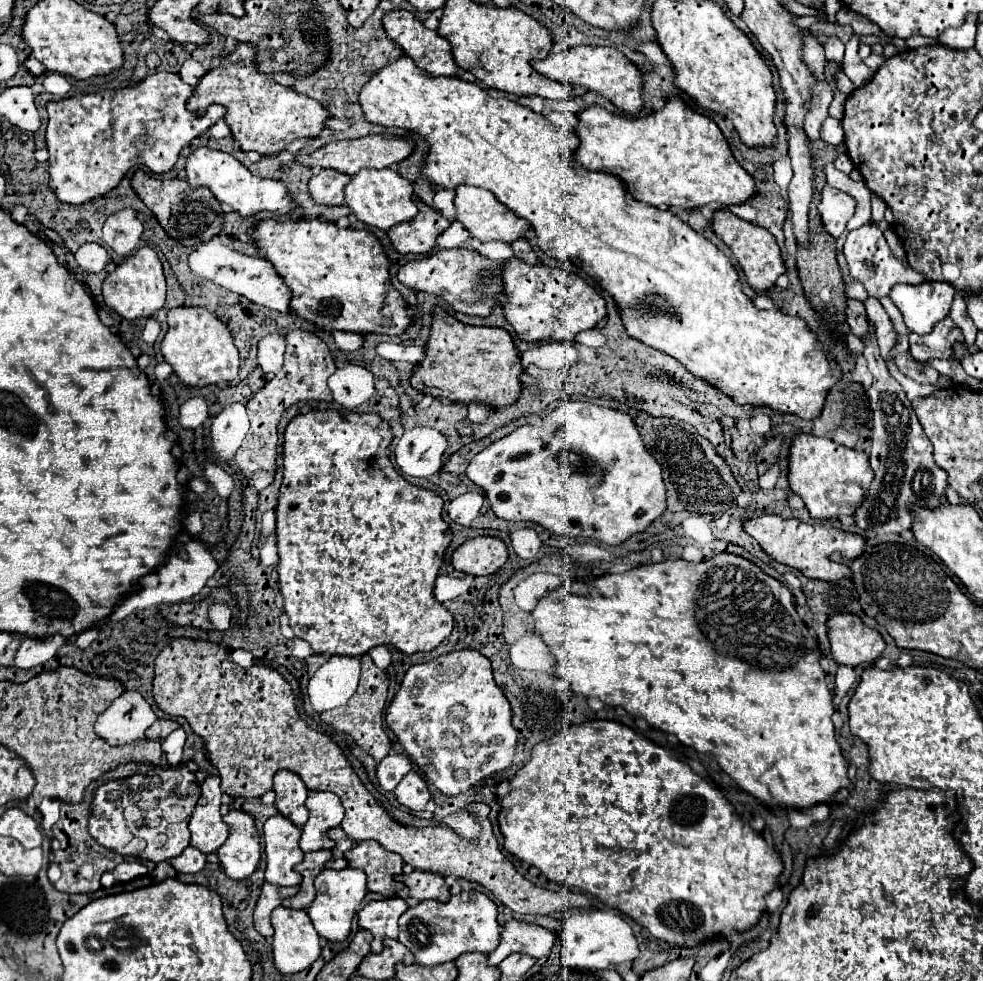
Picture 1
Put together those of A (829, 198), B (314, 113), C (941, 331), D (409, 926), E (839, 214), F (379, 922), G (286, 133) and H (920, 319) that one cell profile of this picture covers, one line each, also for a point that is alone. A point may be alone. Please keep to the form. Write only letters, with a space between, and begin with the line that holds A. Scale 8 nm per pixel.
A E
B G
C
D
F
H

